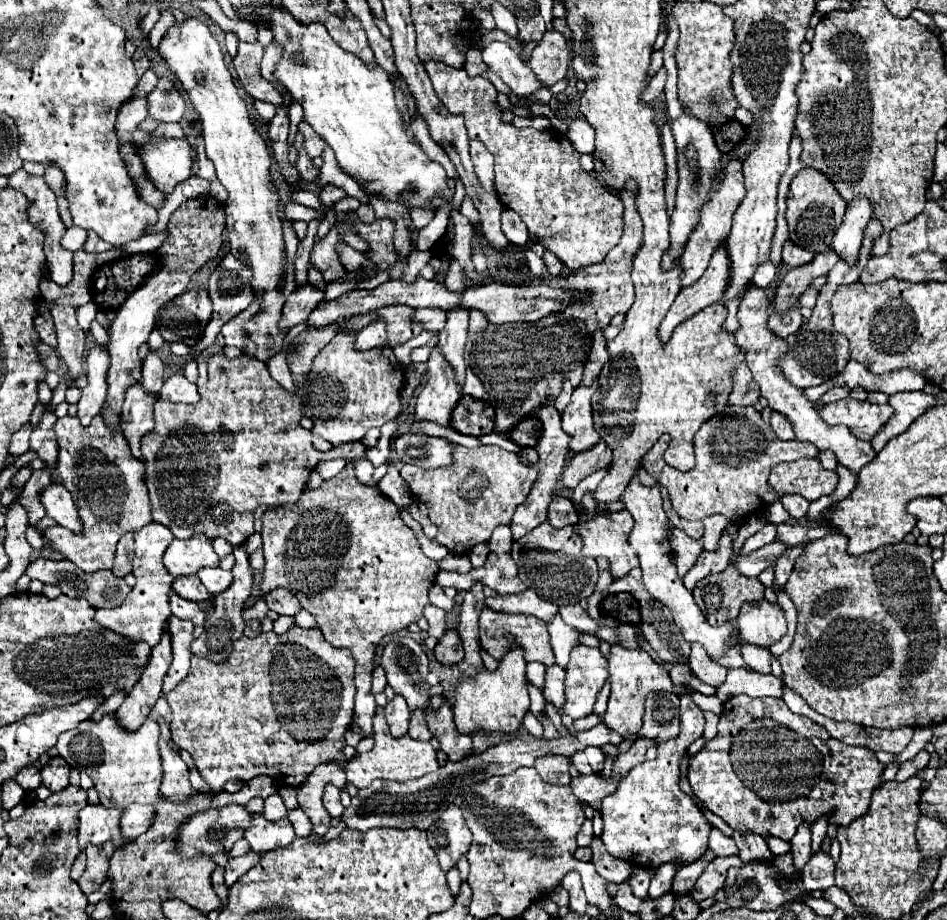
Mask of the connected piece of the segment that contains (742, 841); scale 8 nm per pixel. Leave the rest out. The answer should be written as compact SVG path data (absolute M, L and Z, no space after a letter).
M734 830L734 842L740 850L740 860L742 862L752 862L752 860L770 860L772 852L766 844L764 838L756 836L754 832L736 832Z

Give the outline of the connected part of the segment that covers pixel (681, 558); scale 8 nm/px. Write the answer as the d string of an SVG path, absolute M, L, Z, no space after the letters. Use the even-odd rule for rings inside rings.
M670 528L670 536L672 536L672 548L674 548L674 556L676 556L676 568L678 568L678 574L684 576L692 564L700 558L702 554L702 546L700 542L688 538L682 530L678 528Z

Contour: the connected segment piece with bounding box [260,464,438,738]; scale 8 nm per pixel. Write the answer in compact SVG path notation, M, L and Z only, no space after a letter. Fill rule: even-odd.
M346 464L346 468L344 468L338 476L334 476L334 478L330 478L330 480L324 480L316 490L304 490L304 496L300 496L300 500L298 500L296 504L284 504L284 506L280 506L280 508L276 508L276 510L268 510L268 512L262 516L262 532L260 532L260 534L262 534L262 542L264 542L264 544L262 544L262 550L264 550L264 560L266 560L264 572L262 572L262 584L260 584L262 594L274 590L276 586L282 586L282 588L290 590L290 592L300 600L300 606L306 608L306 610L316 618L318 628L322 630L324 638L326 638L330 644L334 644L334 646L338 646L338 648L348 648L348 650L352 652L352 656L354 656L354 660L356 660L356 678L354 678L354 682L356 682L356 688L358 688L358 692L356 692L356 706L354 706L354 722L356 722L356 726L364 732L364 736L368 738L368 736L372 734L372 716L374 716L374 710L376 710L374 696L370 694L376 646L380 644L380 640L382 640L386 634L396 632L396 630L402 630L402 628L408 628L412 622L418 622L418 620L422 618L424 606L430 604L430 602L428 602L428 590L434 586L436 572L438 572L438 562L432 560L432 558L428 558L428 556L424 556L424 552L422 552L422 548L420 548L420 544L418 544L418 538L416 538L414 530L408 528L408 526L402 522L402 518L398 516L396 506L394 506L388 498L380 496L374 488L362 484L362 482L356 478L356 474L354 474L352 464Z

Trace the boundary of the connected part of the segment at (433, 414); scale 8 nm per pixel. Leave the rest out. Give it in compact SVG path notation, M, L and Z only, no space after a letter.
M438 346L432 348L426 362L428 382L416 398L416 418L432 420L440 426L450 426L450 412L460 400L460 388L456 388L456 376L452 376L452 366L444 356L440 356Z

